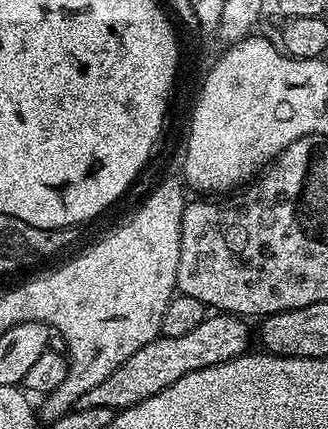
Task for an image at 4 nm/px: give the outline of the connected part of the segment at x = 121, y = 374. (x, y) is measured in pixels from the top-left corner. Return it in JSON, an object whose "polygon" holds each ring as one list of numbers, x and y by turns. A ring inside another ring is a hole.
{"polygon":[[210,314,207,315,196,330,184,334,180,338,168,338,159,334,147,345,141,346,136,350,128,362,116,366,100,386,92,386,88,394,79,398,77,407,91,408,92,406,104,406,121,410,124,408,135,408,140,402,160,394,172,382,184,378,184,374,192,374,192,370,207,368,220,362,228,362,232,358,243,355,252,340,252,328,250,328,245,319,229,314]]}

